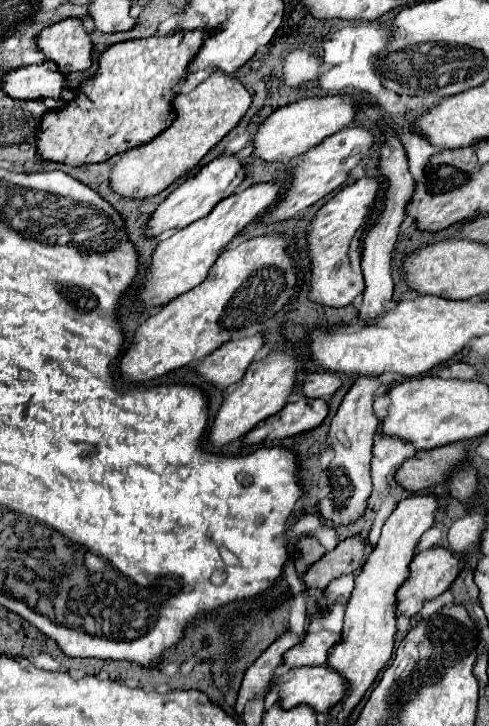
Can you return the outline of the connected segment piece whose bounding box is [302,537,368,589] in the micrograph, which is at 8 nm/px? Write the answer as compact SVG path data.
M348 537L338 543L336 549L328 551L322 559L308 567L302 575L306 589L324 589L332 579L340 575L354 573L364 563L364 551L368 541L360 541L358 537Z

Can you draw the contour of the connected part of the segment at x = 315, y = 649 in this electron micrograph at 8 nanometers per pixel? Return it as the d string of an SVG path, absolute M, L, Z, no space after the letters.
M308 631L298 645L294 645L294 647L290 647L290 651L286 651L282 665L286 665L286 667L326 665L326 653L338 639L340 639L338 633L330 633L330 631L310 633Z

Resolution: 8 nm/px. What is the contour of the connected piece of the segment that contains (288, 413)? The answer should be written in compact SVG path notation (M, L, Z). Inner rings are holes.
M302 397L296 403L288 403L270 419L258 423L258 427L246 433L242 445L258 445L264 441L276 441L304 431L312 431L322 423L326 413L328 413L326 401Z

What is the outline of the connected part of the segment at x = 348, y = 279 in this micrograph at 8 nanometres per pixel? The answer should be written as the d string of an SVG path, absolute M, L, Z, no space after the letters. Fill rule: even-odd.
M362 177L352 185L342 187L332 199L328 199L312 217L306 231L308 257L312 265L312 281L308 289L308 299L324 307L346 307L356 295L362 293L362 269L360 269L360 249L358 239L368 227L372 205L378 199L380 183L372 177Z

